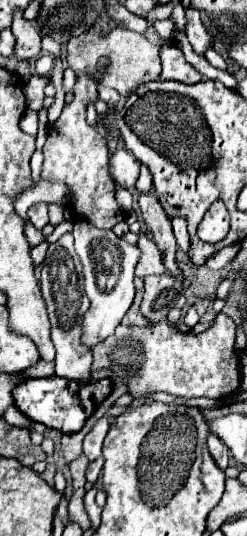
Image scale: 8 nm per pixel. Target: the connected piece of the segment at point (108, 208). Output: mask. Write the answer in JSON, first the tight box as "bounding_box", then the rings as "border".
{"bounding_box":[41,57,125,229],"border":[[[101,57],[97,63],[97,71],[87,75],[79,73],[75,87],[73,87],[73,101],[65,105],[61,117],[49,125],[49,137],[43,145],[43,167],[41,177],[47,181],[63,181],[73,193],[71,209],[85,217],[89,223],[93,223],[99,229],[111,229],[115,223],[123,221],[125,215],[119,209],[115,201],[115,183],[109,177],[109,151],[105,145],[105,135],[101,135],[97,129],[89,127],[85,121],[85,109],[89,103],[95,103],[99,99],[97,87],[99,81],[95,79],[97,73],[105,71],[109,67],[109,59]]]}

